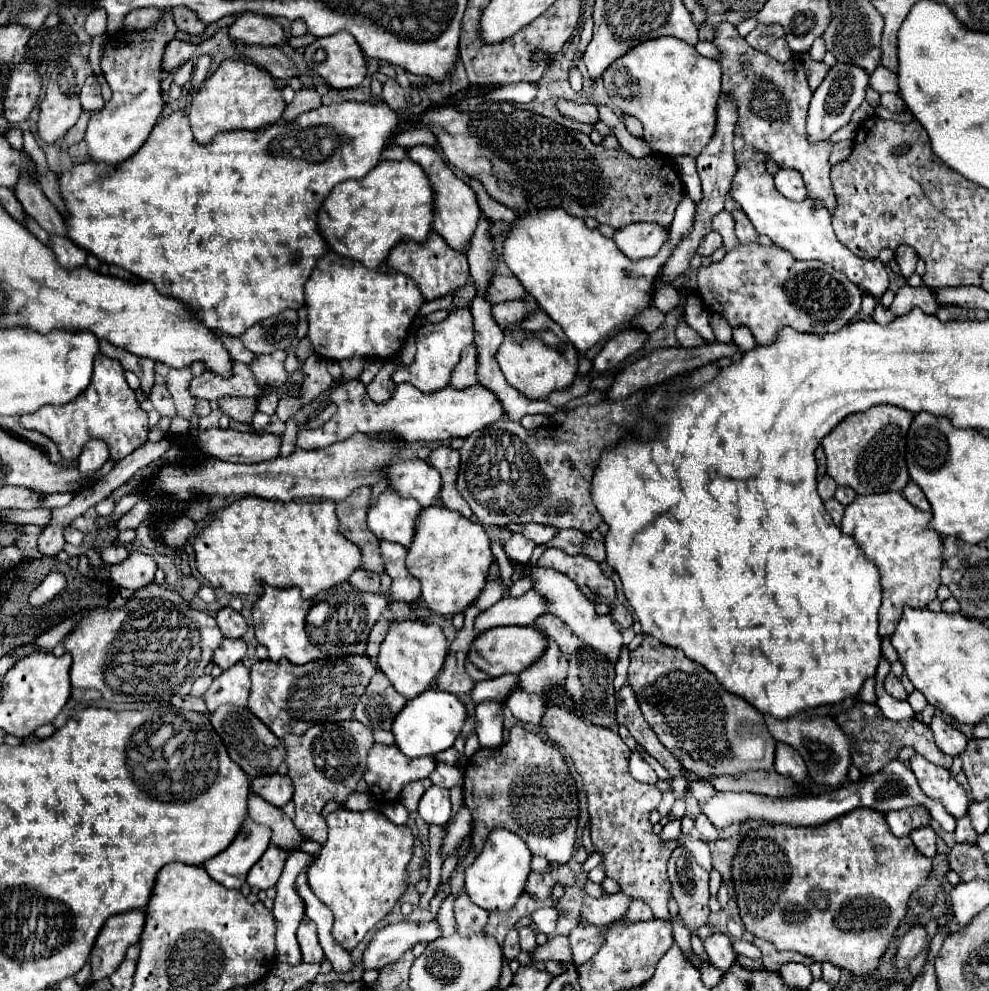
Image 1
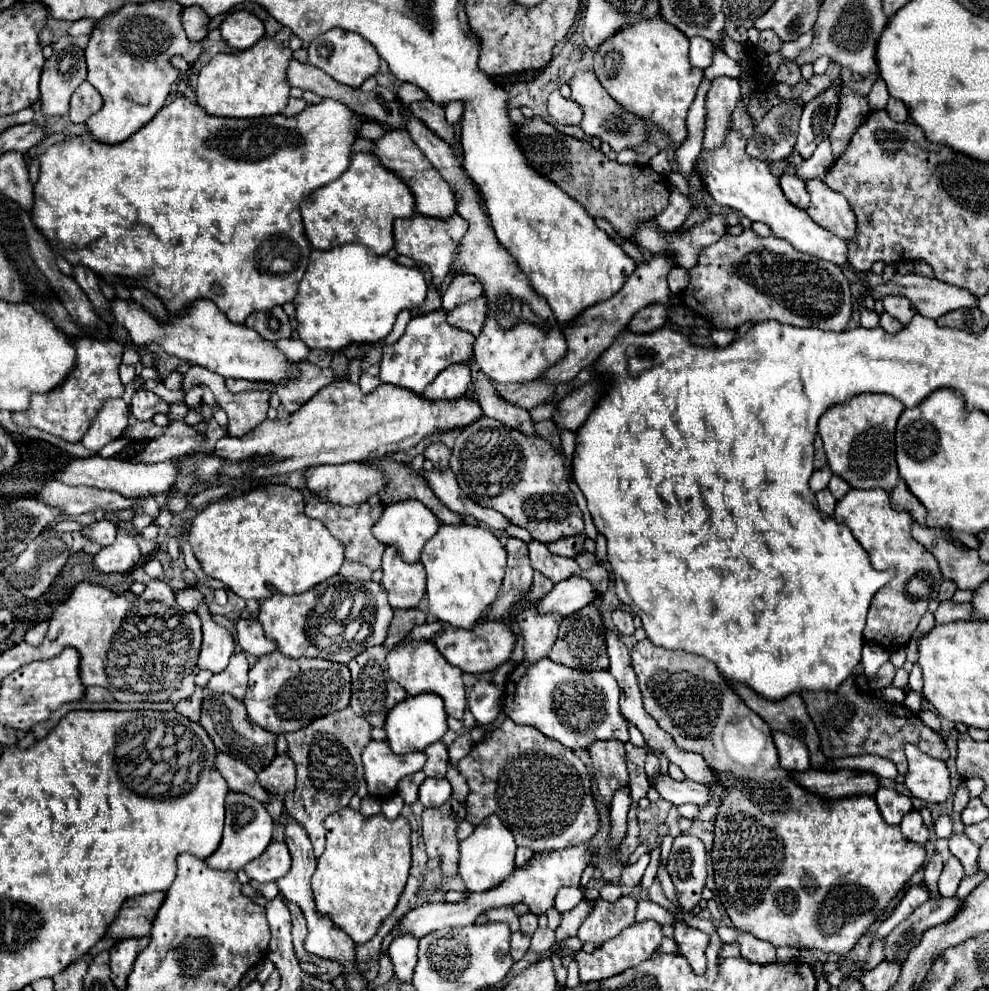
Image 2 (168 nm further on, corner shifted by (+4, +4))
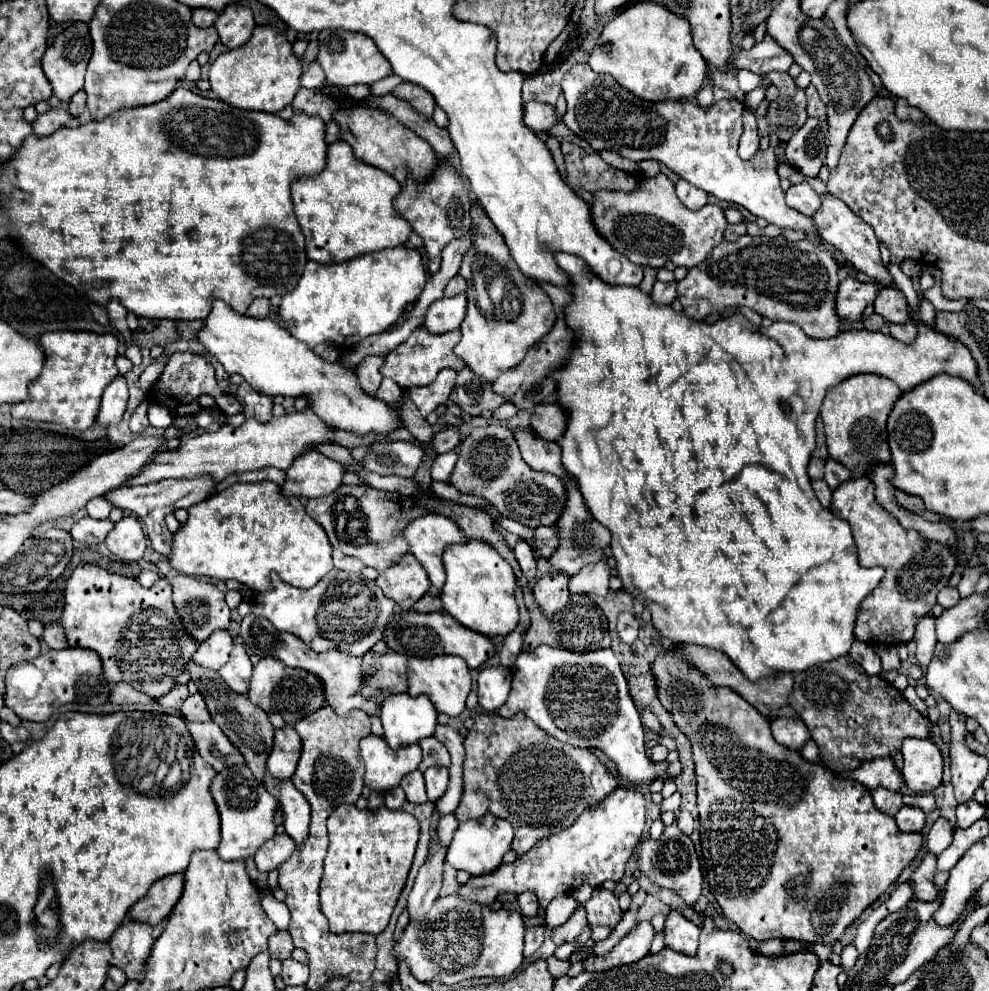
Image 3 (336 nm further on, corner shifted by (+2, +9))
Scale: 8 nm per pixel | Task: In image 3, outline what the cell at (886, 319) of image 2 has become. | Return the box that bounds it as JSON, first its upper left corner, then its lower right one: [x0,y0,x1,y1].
[889,321,917,343]

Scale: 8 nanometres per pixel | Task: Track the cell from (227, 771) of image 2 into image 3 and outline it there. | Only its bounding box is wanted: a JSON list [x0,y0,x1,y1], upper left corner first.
[185,721,245,771]

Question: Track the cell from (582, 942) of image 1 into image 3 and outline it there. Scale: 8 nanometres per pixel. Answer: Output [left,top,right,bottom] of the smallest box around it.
[583,887,623,927]

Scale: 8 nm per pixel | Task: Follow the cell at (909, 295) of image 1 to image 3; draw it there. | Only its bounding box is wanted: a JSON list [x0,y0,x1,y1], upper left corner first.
[875,289,909,323]

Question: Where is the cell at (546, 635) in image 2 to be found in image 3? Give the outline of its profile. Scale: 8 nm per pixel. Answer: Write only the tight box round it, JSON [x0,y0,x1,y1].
[533,573,569,615]

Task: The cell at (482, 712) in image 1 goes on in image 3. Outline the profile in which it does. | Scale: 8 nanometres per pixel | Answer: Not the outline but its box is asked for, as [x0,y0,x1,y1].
[477,665,513,711]

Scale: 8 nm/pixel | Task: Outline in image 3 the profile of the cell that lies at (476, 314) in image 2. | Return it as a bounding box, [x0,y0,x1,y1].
[423,293,467,335]

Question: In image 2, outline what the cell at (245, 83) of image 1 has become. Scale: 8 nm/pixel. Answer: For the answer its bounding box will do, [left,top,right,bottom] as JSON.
[197,38,291,118]

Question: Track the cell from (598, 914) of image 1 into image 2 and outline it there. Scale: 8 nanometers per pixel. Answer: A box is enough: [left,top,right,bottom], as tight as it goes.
[555,900,595,940]

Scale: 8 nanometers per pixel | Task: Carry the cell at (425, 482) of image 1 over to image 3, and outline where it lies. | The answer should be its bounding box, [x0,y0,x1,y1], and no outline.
[281,451,343,497]

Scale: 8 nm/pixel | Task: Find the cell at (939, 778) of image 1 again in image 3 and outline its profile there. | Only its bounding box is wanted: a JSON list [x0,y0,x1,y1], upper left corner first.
[903,739,943,793]

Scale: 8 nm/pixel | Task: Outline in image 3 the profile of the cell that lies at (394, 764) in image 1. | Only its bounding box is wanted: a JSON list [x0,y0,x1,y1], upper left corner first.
[361,735,421,791]

